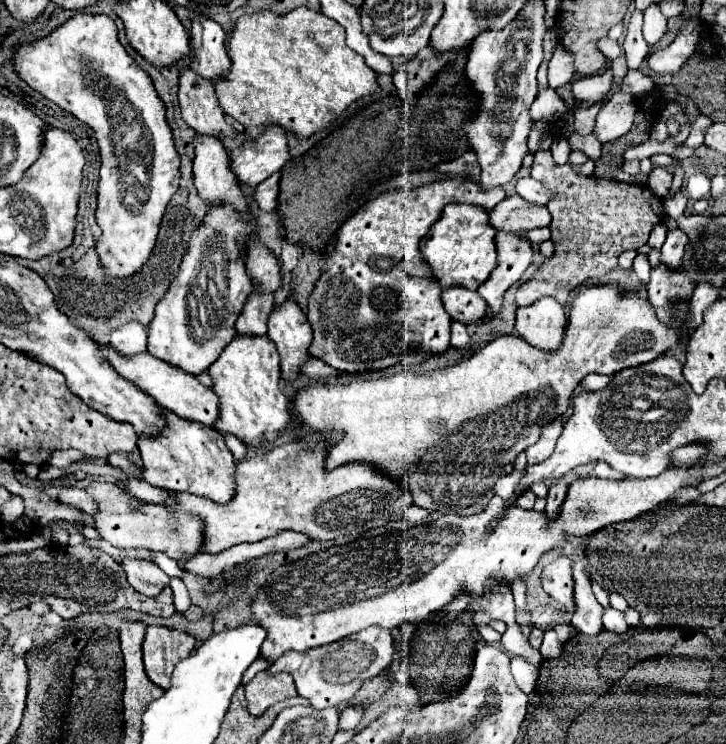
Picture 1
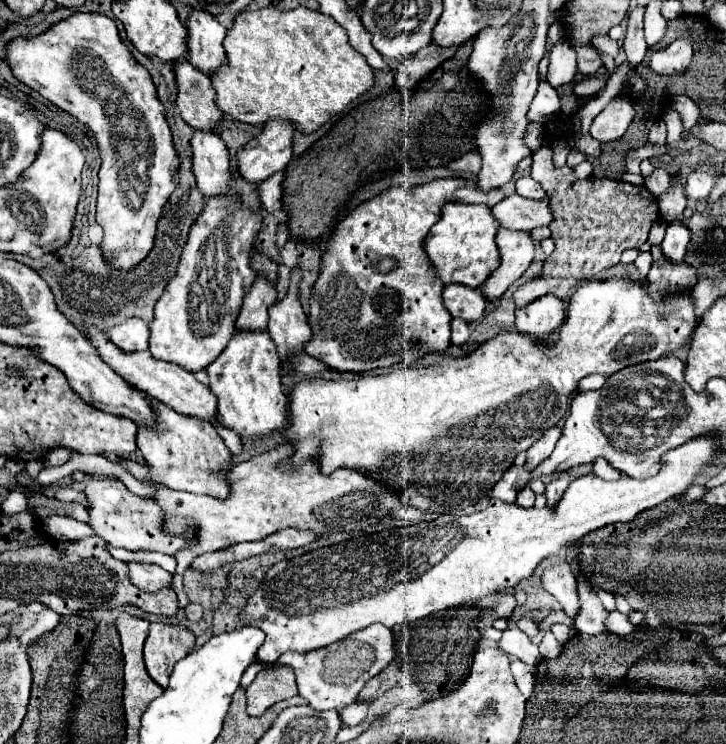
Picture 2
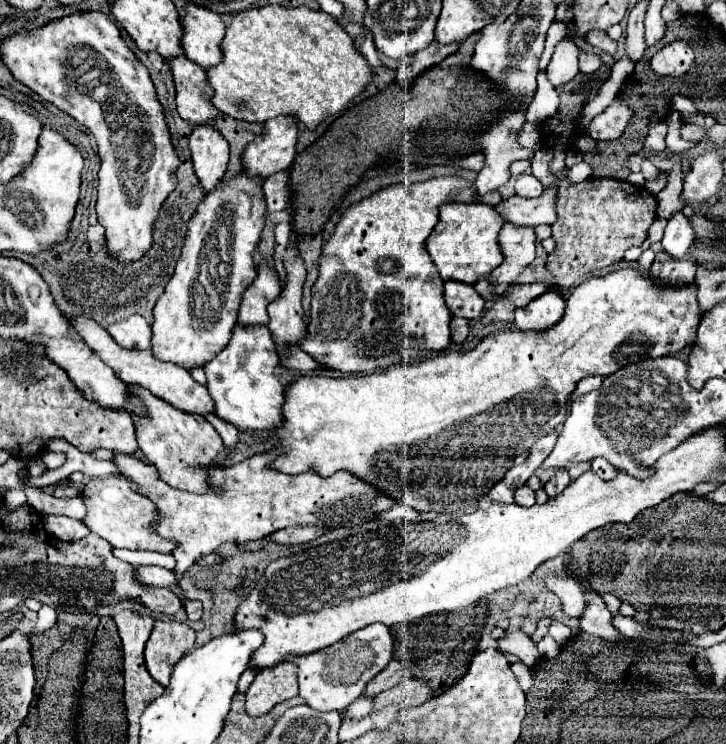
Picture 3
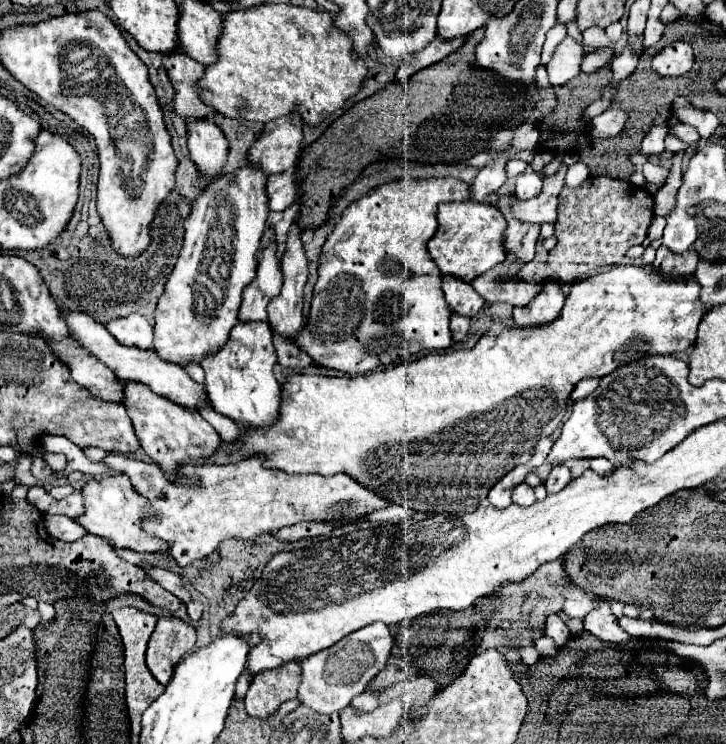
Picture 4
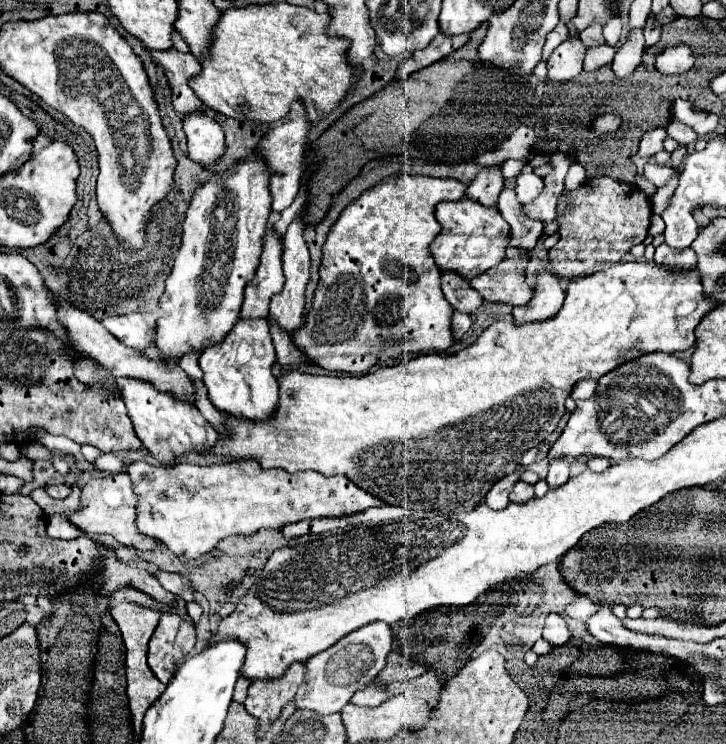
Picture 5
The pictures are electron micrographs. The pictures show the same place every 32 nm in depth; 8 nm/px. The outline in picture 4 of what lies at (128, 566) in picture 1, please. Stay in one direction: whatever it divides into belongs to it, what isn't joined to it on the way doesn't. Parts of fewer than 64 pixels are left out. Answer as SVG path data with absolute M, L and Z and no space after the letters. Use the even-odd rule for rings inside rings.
M146 568L146 574L156 580L162 588L166 588L168 592L174 592L182 602L188 602L192 600L190 592L184 588L182 584L182 576L180 574L174 574L174 572L168 572L164 568Z

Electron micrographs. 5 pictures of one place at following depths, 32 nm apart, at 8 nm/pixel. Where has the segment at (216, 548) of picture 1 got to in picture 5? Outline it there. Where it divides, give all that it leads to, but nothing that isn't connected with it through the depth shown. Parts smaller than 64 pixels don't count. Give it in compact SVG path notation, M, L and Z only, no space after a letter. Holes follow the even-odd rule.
M102 454L100 458L96 458L94 466L96 468L122 468L122 472L124 472L124 462L112 454ZM240 460L230 464L210 464L210 466L194 466L194 464L174 464L174 466L158 466L148 462L132 462L126 468L132 490L138 498L138 518L136 526L142 534L160 540L166 544L170 552L180 556L182 560L198 558L232 534L254 534L260 528L282 528L284 524L298 522L304 518L320 518L320 516L344 516L352 512L366 510L370 506L382 506L382 502L368 492L360 490L344 476L324 478L316 472L286 472L286 470L262 470L254 460Z

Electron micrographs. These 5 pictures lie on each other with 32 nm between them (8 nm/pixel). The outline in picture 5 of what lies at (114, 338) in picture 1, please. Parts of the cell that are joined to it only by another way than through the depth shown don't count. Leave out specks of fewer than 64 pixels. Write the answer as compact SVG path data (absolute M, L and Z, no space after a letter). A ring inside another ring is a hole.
M126 314L126 316L104 316L100 320L110 334L114 334L120 342L130 348L142 350L150 344L150 324L142 314Z

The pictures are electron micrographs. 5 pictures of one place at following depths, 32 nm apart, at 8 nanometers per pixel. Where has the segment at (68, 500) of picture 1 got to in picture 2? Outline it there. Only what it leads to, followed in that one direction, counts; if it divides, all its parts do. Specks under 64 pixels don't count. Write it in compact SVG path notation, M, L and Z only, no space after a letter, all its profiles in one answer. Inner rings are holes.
M60 488L60 490L56 492L56 498L60 498L60 500L78 500L78 502L82 502L84 506L88 506L84 492L80 492L80 490L76 490L76 488Z

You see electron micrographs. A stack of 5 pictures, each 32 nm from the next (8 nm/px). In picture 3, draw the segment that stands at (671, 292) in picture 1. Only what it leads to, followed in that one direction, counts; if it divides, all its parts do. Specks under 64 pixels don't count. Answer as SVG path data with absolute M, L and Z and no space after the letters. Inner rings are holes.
M664 250L656 254L656 260L650 268L650 274L658 278L658 282L668 282L668 284L690 284L694 282L696 274L696 262L694 258L670 258Z

